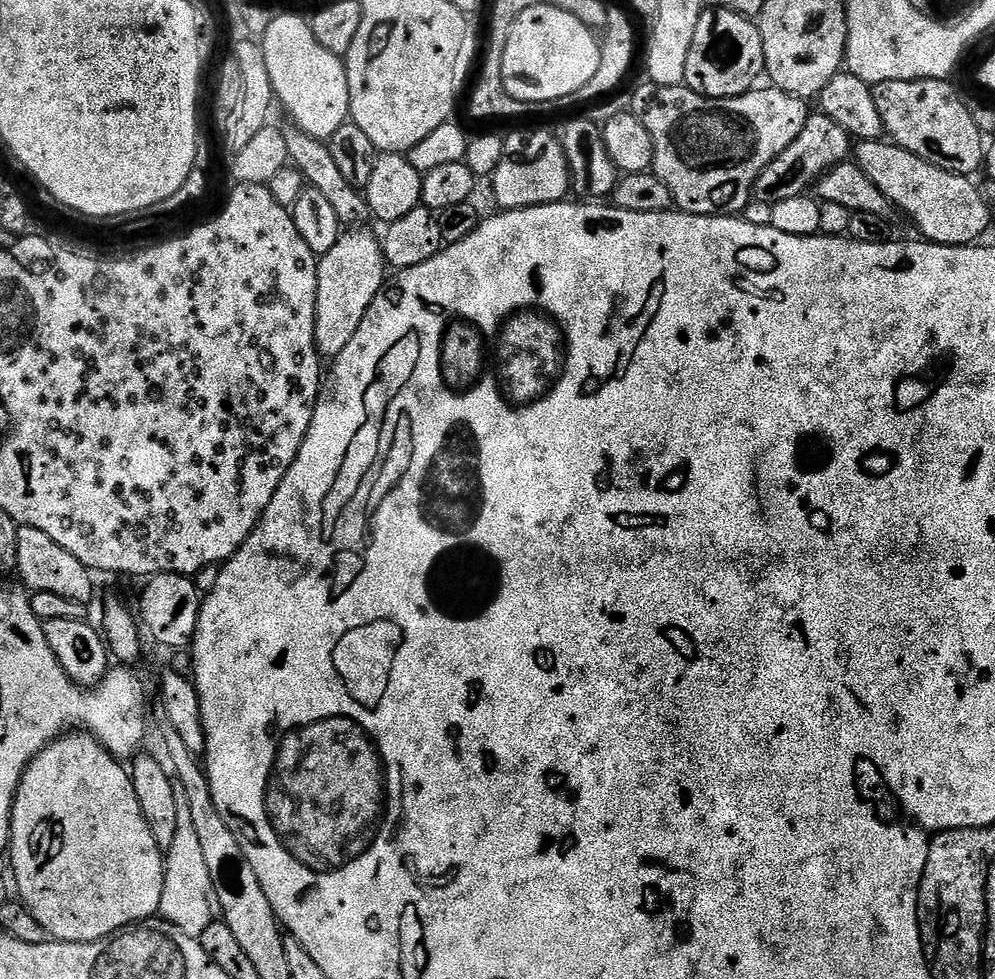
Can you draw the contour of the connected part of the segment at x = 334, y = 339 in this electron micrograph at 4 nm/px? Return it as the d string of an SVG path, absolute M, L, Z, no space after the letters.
M356 226L345 231L334 242L326 255L319 257L318 298L316 299L316 321L314 322L314 338L316 349L321 357L334 358L346 350L350 338L362 326L362 318L366 318L366 310L374 302L374 298L384 291L386 283L386 265L384 262L384 245L372 232L364 232L363 227Z

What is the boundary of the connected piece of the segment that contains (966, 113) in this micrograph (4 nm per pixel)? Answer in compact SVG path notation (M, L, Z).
M911 80L910 82L882 82L881 84L872 85L872 93L874 94L874 102L878 105L878 114L882 114L882 122L884 123L884 131L887 139L893 144L902 146L906 150L910 150L910 154L918 154L918 158L922 158L926 162L930 162L934 166L942 166L942 170L950 170L957 172L959 176L971 177L972 171L975 170L976 164L978 168L978 156L976 160L976 136L978 137L978 129L976 126L976 118L973 109L964 105L962 97L956 93L956 88L952 82L948 80Z

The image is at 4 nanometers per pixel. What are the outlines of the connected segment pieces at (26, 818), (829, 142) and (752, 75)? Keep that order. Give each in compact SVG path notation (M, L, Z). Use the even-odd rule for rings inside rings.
M68 730L56 737L31 760L22 774L16 797L12 803L12 821L8 826L7 859L12 859L11 879L14 881L14 892L21 904L28 908L42 930L47 932L53 941L94 942L98 938L106 938L110 934L128 928L131 924L139 924L141 920L153 919L160 911L162 902L162 886L164 885L165 853L154 842L154 834L150 834L150 826L146 826L146 818L142 818L142 806L138 806L138 798L134 794L134 782L129 769L124 768L119 759L107 752L97 742L96 737L83 730Z
M823 114L809 115L802 134L798 134L798 138L794 138L794 142L790 142L790 146L786 146L786 150L782 150L782 154L778 154L762 174L758 174L752 187L753 197L758 202L773 205L782 202L782 198L805 195L821 176L837 164L845 163L853 155L853 149L852 137L838 126L838 122L834 122L834 118Z
M705 7L698 18L698 27L694 29L694 42L690 42L690 54L686 54L686 74L684 75L684 84L690 89L703 96L711 96L713 100L724 100L728 96L740 96L743 92L752 91L759 76L765 75L764 66L764 47L762 46L762 34L759 27L749 17L741 16L738 12L731 12L729 8L709 8Z

